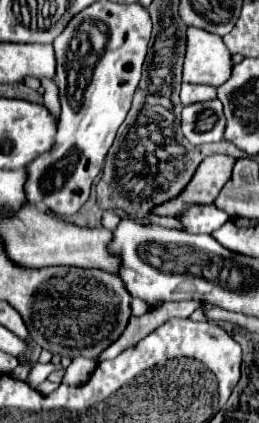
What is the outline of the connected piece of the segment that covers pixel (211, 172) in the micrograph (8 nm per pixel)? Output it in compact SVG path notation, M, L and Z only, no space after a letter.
M212 155L206 157L196 173L192 175L190 183L182 189L180 195L176 195L170 201L164 201L160 205L154 205L152 211L156 215L170 215L174 217L174 213L178 213L178 209L182 209L182 205L186 205L186 201L194 201L194 203L214 203L214 197L218 197L222 185L230 179L232 167L234 167L234 157L228 155Z

